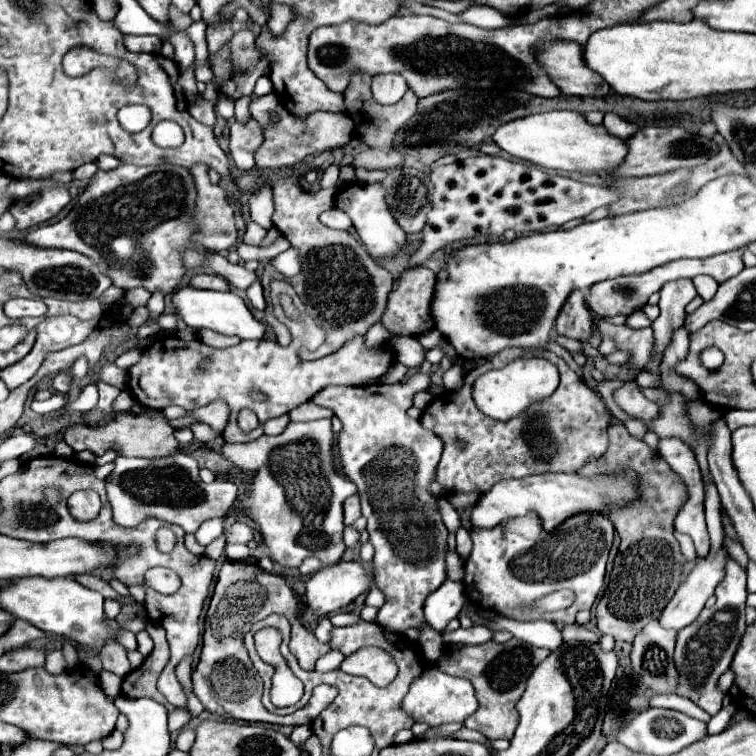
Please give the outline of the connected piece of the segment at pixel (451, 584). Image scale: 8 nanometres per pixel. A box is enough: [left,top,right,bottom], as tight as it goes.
[425,578,467,632]

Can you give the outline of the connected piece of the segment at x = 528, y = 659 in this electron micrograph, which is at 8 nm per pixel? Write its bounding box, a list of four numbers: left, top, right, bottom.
[435,638,549,740]

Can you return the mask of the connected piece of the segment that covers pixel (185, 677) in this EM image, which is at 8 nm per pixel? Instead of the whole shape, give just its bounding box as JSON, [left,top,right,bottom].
[177,658,193,690]

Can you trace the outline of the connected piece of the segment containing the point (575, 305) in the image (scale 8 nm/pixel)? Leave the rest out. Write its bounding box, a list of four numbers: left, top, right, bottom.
[555,290,593,340]

